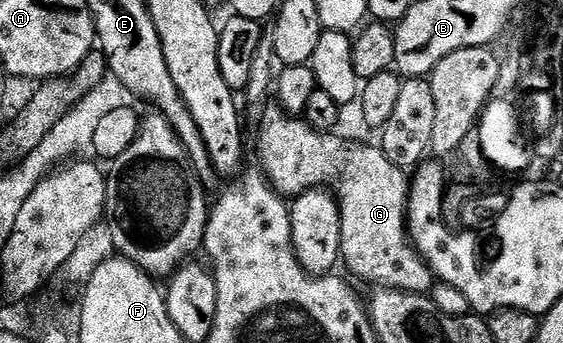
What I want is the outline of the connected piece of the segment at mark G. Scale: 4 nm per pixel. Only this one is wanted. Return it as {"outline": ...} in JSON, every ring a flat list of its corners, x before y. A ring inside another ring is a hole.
{"outline":[[278,113,279,115,271,115,267,119,267,124,259,131,259,163,267,180,271,182,272,187,284,197,296,197,301,194,305,194,306,191,311,188,318,188,320,185,331,185,329,183,335,182,339,186,337,190,337,198,340,209,340,223,341,223,341,243,340,249,342,251,342,258,347,259,347,267,356,275,359,279,364,279,367,283,376,283,376,288,382,289,388,287,394,291,411,291,415,295,427,295,431,288,435,286,437,280,431,271,430,265,420,257,418,251,409,242,409,236,407,234,407,198,411,196,411,184,409,182,409,175,404,168,395,167,393,161,389,161,389,157,385,157,382,146,375,145,375,147,366,147,363,143,351,143,347,147,347,143,343,139,338,139,338,134,324,133,321,131,315,131,308,125,306,119,302,117,296,117,288,115,286,113]]}

